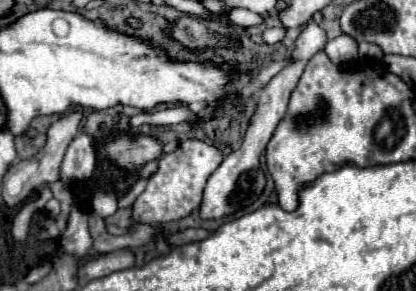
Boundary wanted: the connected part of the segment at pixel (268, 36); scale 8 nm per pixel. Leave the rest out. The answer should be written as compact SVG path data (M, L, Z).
M279 26L279 28L267 28L267 30L263 32L263 40L265 40L267 44L281 42L281 40L285 38L285 32L287 32L287 30L283 30L283 26Z

